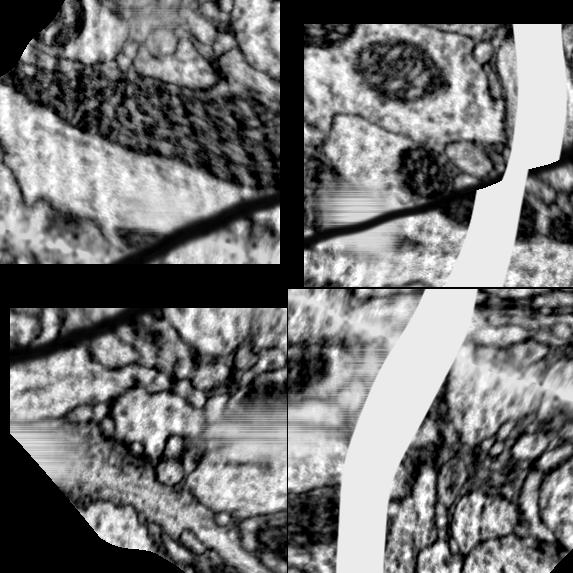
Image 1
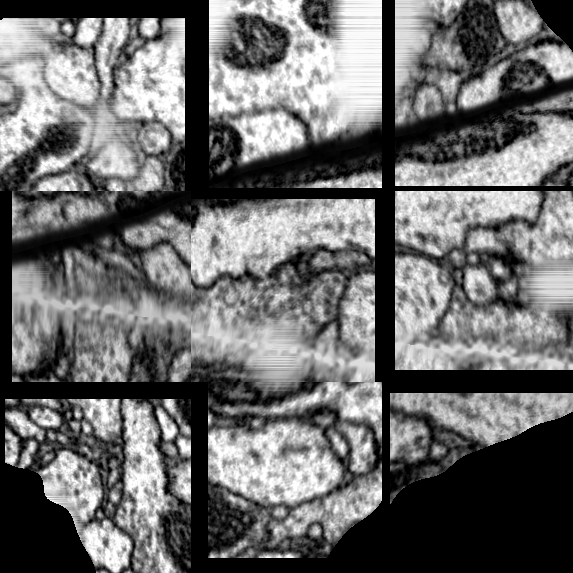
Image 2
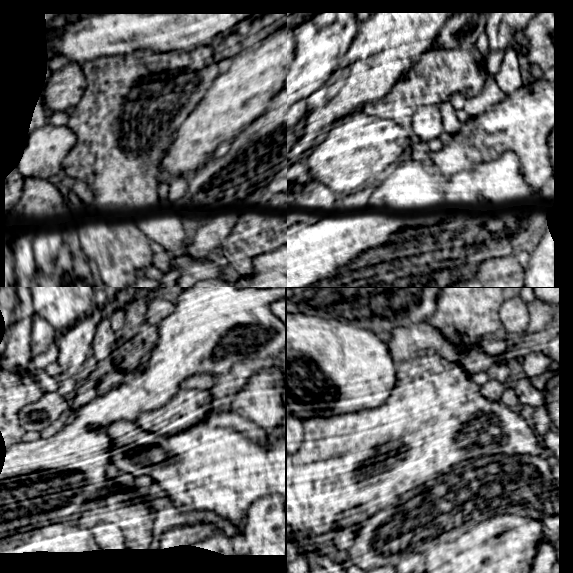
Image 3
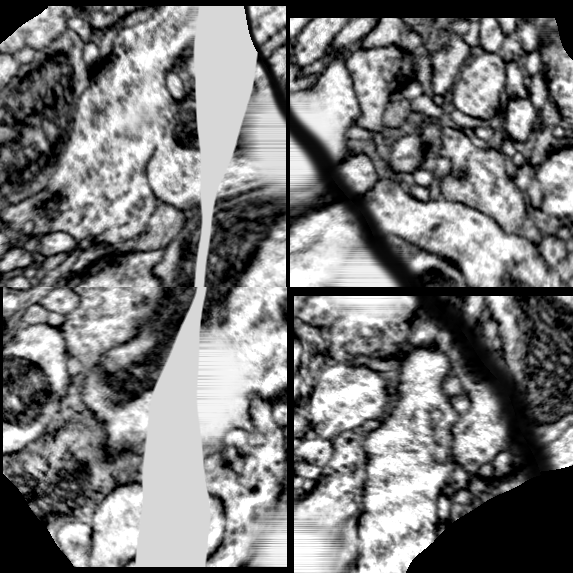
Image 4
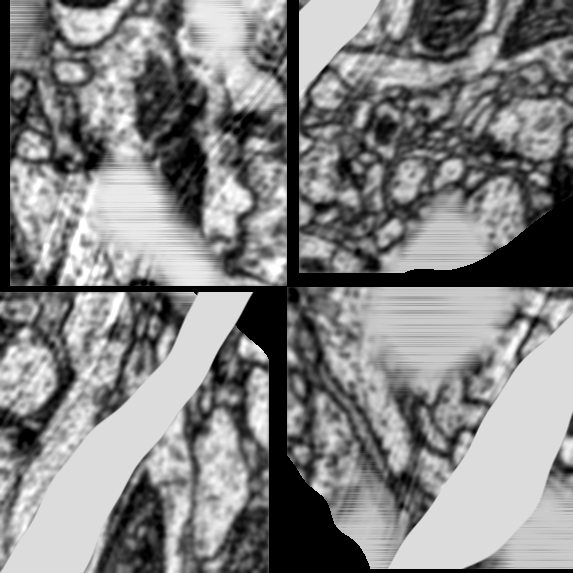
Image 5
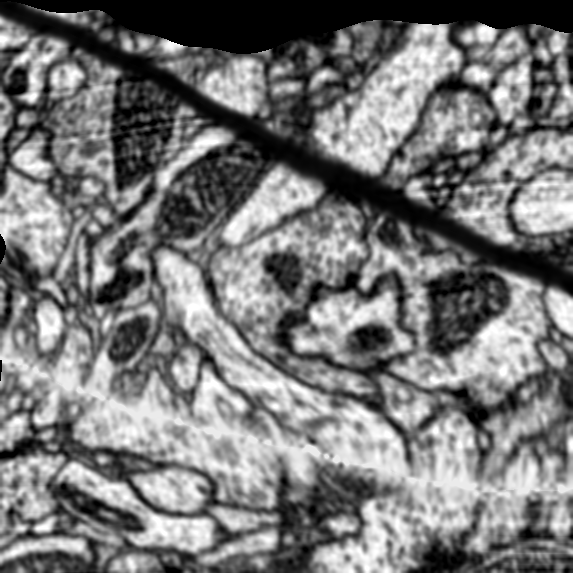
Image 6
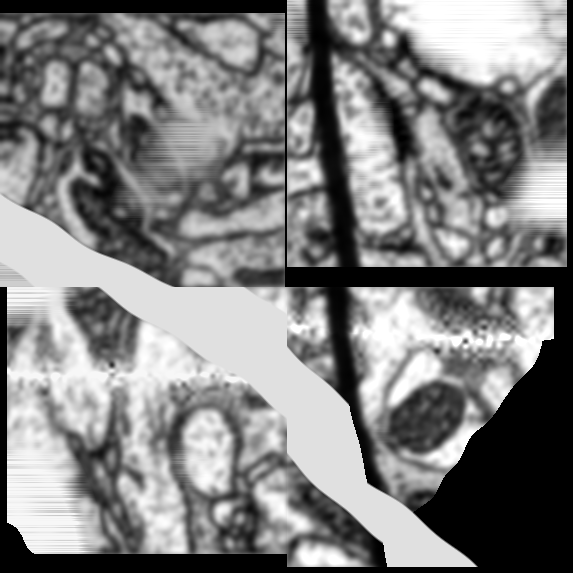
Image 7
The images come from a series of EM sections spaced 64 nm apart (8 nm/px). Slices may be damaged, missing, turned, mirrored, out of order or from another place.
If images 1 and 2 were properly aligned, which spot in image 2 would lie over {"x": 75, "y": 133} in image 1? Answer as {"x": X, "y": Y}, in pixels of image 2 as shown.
{"x": 491, "y": 159}

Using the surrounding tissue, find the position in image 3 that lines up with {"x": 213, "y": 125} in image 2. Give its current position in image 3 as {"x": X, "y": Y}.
{"x": 321, "y": 410}

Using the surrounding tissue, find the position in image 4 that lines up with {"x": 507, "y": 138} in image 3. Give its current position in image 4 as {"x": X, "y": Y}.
{"x": 251, "y": 492}

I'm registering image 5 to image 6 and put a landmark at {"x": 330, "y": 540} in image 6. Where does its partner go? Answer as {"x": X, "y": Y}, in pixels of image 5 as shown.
{"x": 390, "y": 393}

